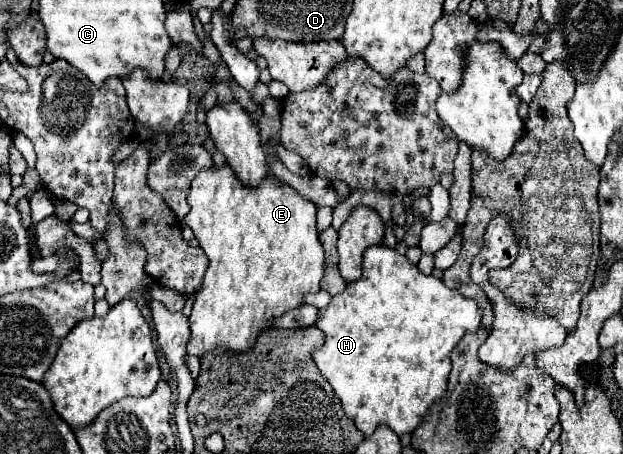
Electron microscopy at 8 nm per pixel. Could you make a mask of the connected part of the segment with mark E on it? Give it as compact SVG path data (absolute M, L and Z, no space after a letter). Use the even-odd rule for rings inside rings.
M229 163L203 169L191 183L187 197L191 211L185 215L183 223L195 233L201 249L209 259L209 267L189 317L189 355L201 357L215 347L247 351L255 343L257 333L273 317L299 307L305 293L319 291L319 281L323 277L323 247L315 229L315 203L299 195L293 187L271 173L267 173L259 185L261 187L243 187L241 179L235 175Z

